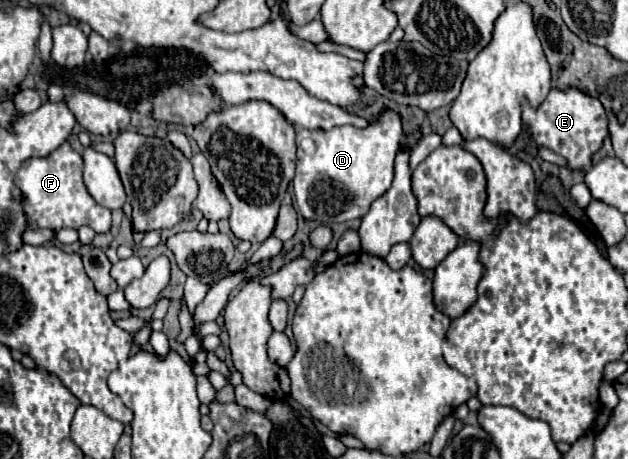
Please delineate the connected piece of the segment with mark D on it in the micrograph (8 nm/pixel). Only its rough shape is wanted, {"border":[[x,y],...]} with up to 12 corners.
{"border":[[390,109],[366,129],[300,129],[302,217],[360,219],[392,185]]}

